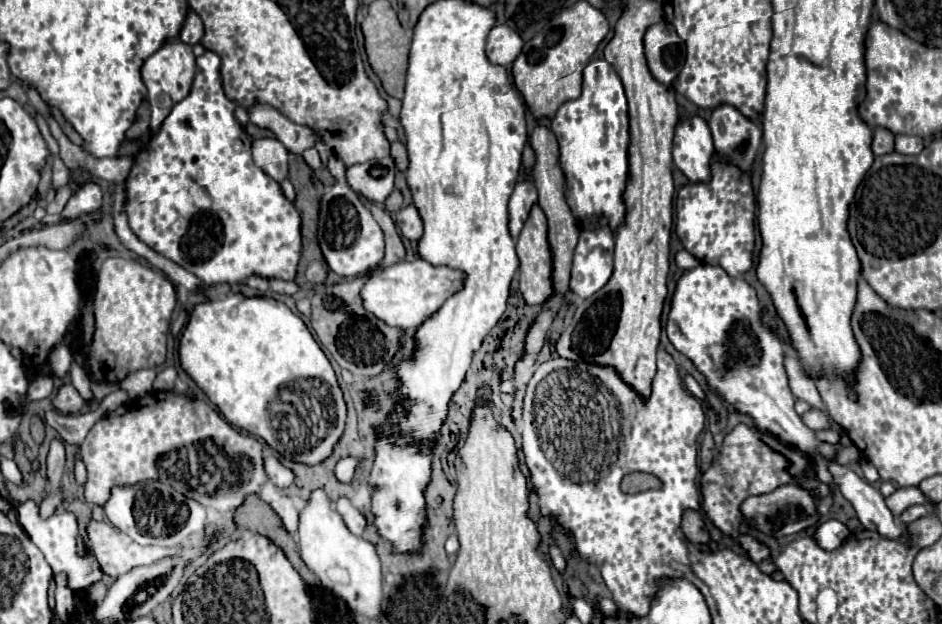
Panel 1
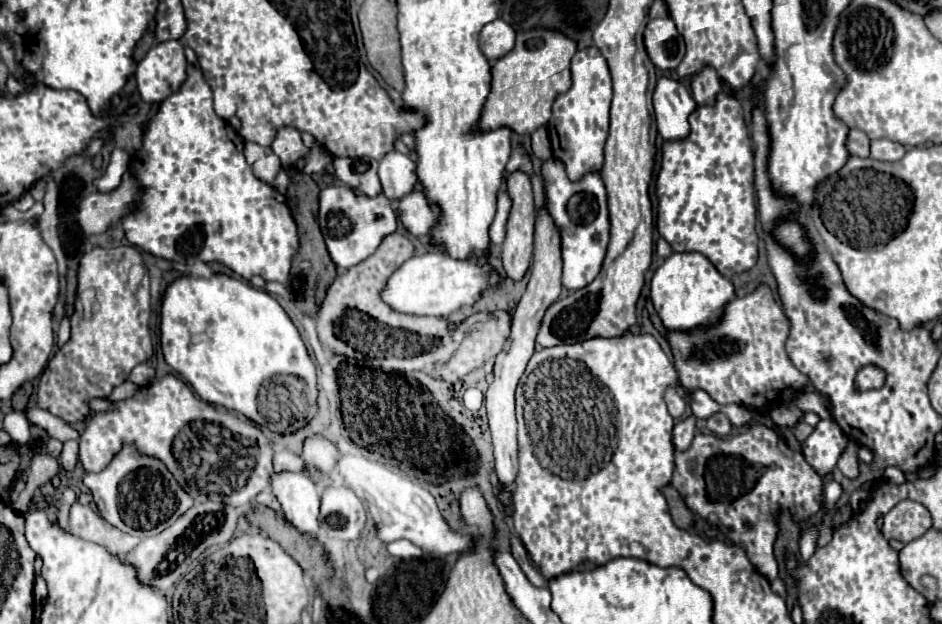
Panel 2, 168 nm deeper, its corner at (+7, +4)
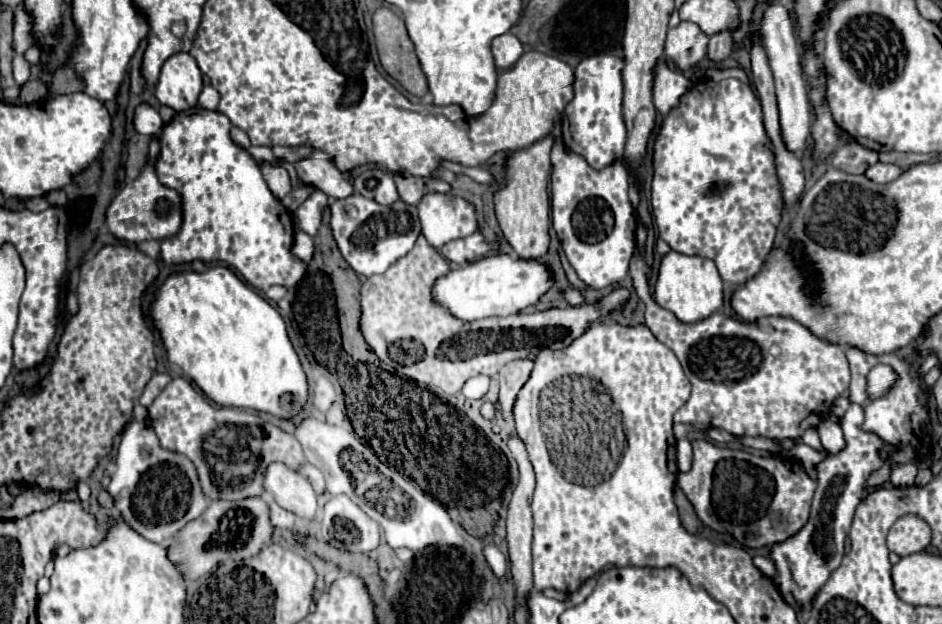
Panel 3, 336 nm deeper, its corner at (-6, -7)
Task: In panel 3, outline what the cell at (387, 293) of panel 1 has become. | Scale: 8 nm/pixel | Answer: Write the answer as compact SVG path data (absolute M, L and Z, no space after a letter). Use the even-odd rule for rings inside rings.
M495 254L467 266L457 266L449 274L437 278L433 286L433 298L457 318L473 322L487 316L517 314L529 306L535 306L551 286L553 272L547 264L533 258L525 260L513 258L509 254Z

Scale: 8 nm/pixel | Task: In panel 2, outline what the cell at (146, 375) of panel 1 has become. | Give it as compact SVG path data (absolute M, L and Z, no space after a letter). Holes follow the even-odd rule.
M146 363L136 365L136 367L132 369L132 373L130 373L130 381L132 381L132 383L136 383L138 387L146 385L146 381L148 381L148 379L154 379L154 369L152 369L152 367L148 367Z

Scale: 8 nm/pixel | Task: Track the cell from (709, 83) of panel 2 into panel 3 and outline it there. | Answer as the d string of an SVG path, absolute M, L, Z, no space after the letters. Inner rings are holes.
M733 30L717 32L709 38L709 58L711 60L725 60L731 56L733 46Z

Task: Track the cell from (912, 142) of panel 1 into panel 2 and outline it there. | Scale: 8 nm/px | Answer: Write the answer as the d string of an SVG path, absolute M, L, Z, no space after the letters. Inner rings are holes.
M874 139L870 145L870 157L880 161L898 161L904 157L904 153L906 153L906 147L890 139Z

